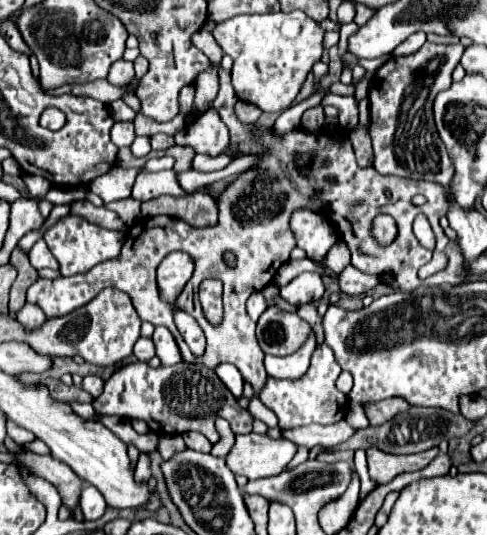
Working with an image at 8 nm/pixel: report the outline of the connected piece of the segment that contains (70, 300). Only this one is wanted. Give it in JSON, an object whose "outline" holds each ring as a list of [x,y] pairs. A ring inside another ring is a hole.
{"outline":[[[217,68],[219,74],[219,92],[215,100],[209,104],[209,108],[217,110],[221,120],[229,128],[229,148],[223,152],[227,156],[237,156],[237,154],[255,154],[259,156],[257,164],[251,166],[249,170],[241,172],[219,196],[217,196],[217,210],[219,210],[219,222],[215,226],[205,226],[205,228],[195,228],[189,226],[187,222],[171,216],[151,216],[151,218],[141,218],[137,220],[125,238],[125,244],[121,248],[121,254],[113,260],[97,264],[97,268],[91,268],[89,272],[81,276],[69,276],[69,278],[39,278],[29,290],[27,290],[27,302],[33,302],[41,306],[47,318],[57,318],[65,316],[87,302],[91,302],[101,290],[105,288],[115,288],[125,294],[129,294],[133,308],[137,310],[141,320],[151,322],[153,326],[165,326],[171,330],[175,336],[175,342],[179,344],[181,356],[185,362],[195,362],[203,364],[207,368],[217,368],[217,364],[229,362],[237,366],[241,372],[243,380],[251,384],[253,392],[261,392],[267,380],[267,372],[263,366],[263,350],[259,348],[257,336],[255,336],[255,322],[249,318],[245,310],[245,302],[253,292],[263,290],[267,284],[271,284],[277,268],[289,260],[291,250],[297,246],[295,234],[289,226],[291,214],[295,210],[311,210],[317,214],[325,214],[325,218],[335,226],[335,232],[341,240],[347,242],[351,250],[351,264],[365,272],[365,274],[393,274],[397,278],[399,290],[403,292],[413,292],[421,284],[425,286],[457,286],[459,282],[467,282],[467,262],[461,256],[459,244],[451,242],[443,228],[439,226],[439,218],[447,212],[449,202],[445,200],[445,188],[435,184],[435,182],[417,182],[417,180],[407,180],[407,178],[397,178],[397,176],[383,176],[375,168],[359,168],[355,162],[355,154],[349,142],[347,132],[339,132],[339,128],[321,128],[319,132],[309,132],[303,128],[295,128],[283,136],[277,136],[271,128],[255,126],[249,128],[249,124],[241,124],[235,116],[235,102],[237,96],[233,92],[231,84],[231,70]],[[297,154],[309,154],[311,162],[305,170],[297,168],[295,156]],[[323,160],[329,160],[329,166],[323,168]],[[313,176],[317,176],[317,186],[323,188],[323,194],[315,200],[313,198]],[[415,194],[423,194],[427,202],[423,206],[413,206],[411,198]],[[355,200],[363,200],[361,206],[353,206]],[[377,214],[391,214],[397,220],[397,240],[391,246],[379,246],[373,236],[369,236],[369,226]],[[417,214],[425,214],[435,238],[437,238],[437,250],[449,254],[449,268],[427,278],[419,280],[417,272],[421,266],[425,266],[431,260],[431,252],[425,250],[419,240],[413,236],[413,220]],[[173,250],[189,252],[195,260],[195,272],[187,286],[183,288],[181,296],[173,304],[165,304],[159,296],[157,280],[155,280],[155,270],[159,262]],[[223,252],[235,252],[237,254],[237,266],[229,268],[223,262]],[[205,278],[217,278],[223,282],[223,306],[225,306],[225,320],[221,326],[211,326],[201,310],[199,302],[199,284]],[[183,310],[191,314],[199,326],[203,328],[207,336],[207,348],[201,358],[195,358],[181,338],[175,322],[173,322],[173,312]]]}

